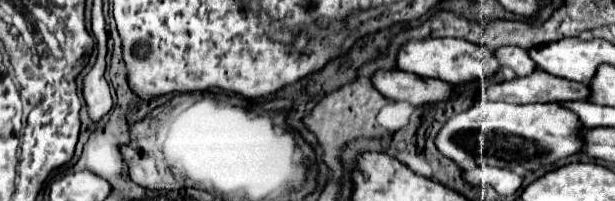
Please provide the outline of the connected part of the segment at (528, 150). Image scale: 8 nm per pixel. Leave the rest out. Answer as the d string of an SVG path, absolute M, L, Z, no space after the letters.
M480 101L476 107L454 115L440 129L436 147L442 155L456 161L462 169L488 165L524 175L536 171L538 167L546 167L580 153L584 149L580 131L580 119L576 119L576 115L568 107L558 103L512 105Z

